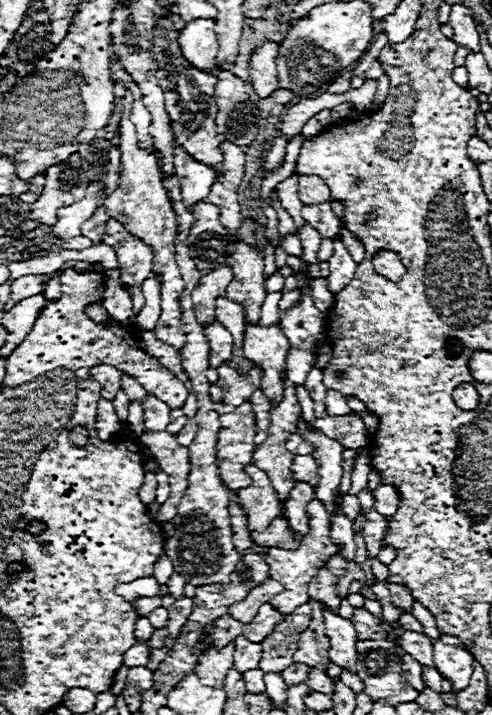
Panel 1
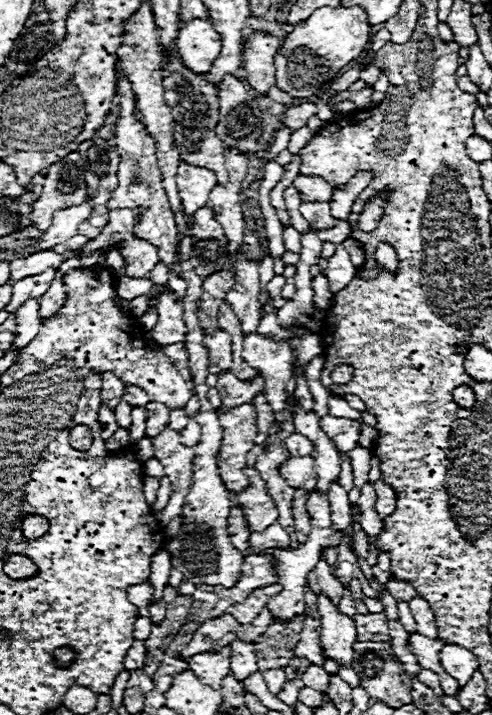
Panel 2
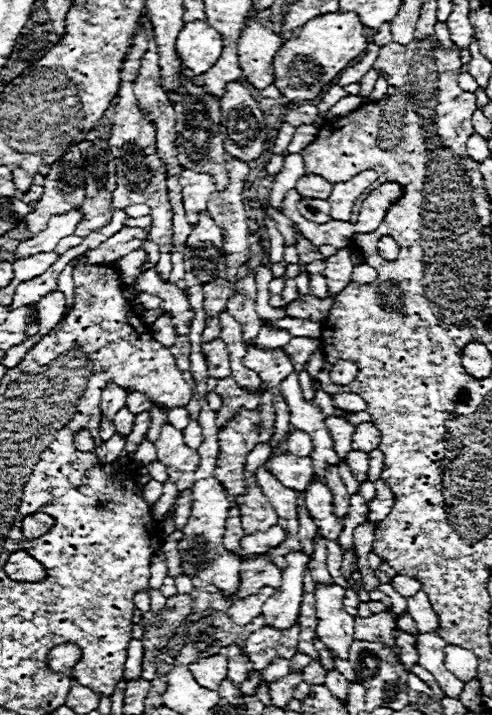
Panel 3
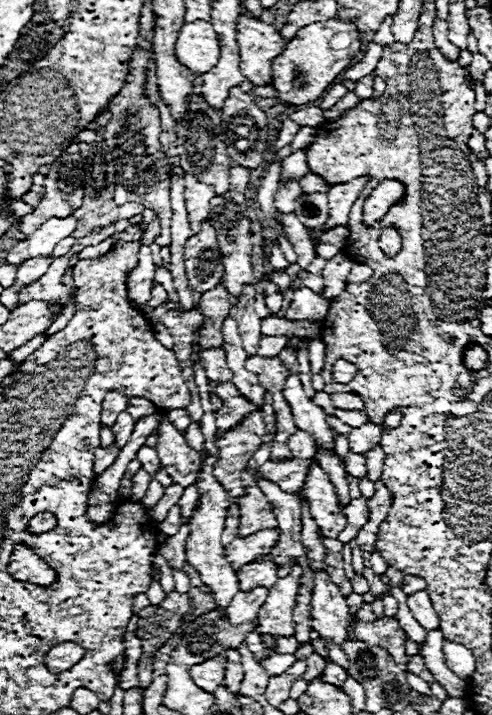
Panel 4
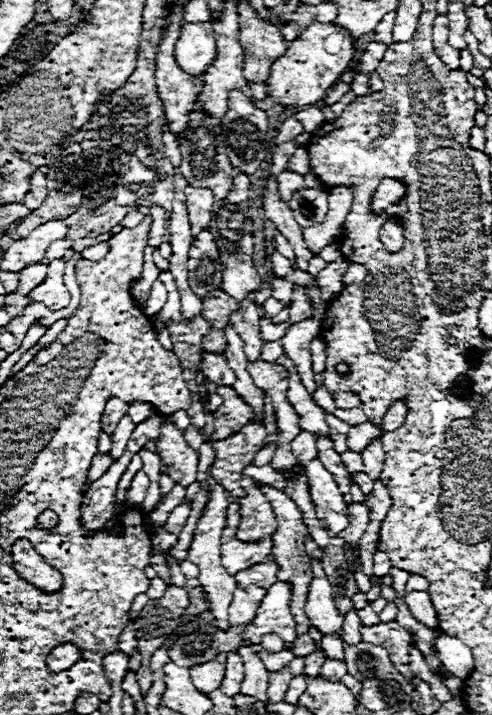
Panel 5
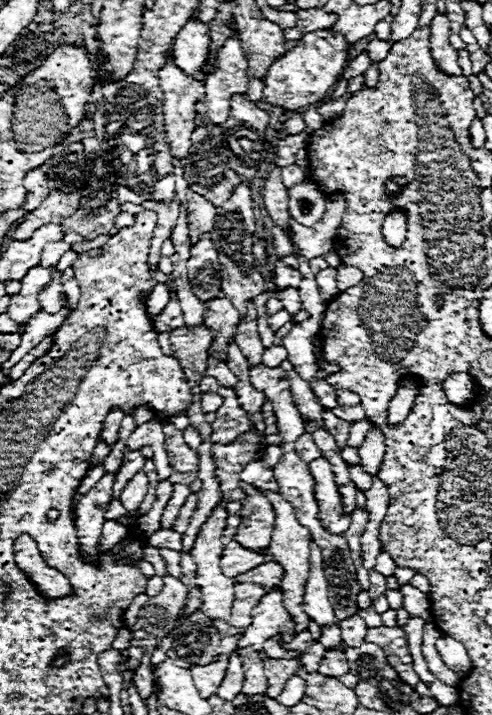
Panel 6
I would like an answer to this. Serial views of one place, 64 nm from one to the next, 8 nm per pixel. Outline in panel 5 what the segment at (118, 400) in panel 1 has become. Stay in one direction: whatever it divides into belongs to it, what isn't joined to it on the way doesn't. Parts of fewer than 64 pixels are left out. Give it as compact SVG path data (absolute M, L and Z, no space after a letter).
M122 416L118 426L116 426L116 432L112 434L112 450L110 450L110 456L116 460L122 456L124 448L126 448L126 442L130 440L130 434L134 430L134 422L128 418L128 416Z

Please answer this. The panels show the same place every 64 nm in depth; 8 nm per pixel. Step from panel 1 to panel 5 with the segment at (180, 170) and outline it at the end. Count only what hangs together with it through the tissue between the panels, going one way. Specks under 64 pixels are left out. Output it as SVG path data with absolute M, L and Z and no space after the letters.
M186 186L186 204L188 204L188 218L192 226L192 234L200 234L204 228L208 228L210 218L212 218L212 192L208 188L194 188Z

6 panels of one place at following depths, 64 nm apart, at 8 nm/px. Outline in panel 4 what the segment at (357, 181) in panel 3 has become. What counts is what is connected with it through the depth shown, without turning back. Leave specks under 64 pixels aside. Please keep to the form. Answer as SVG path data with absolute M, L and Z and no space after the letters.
M360 176L360 178L354 178L352 182L330 186L330 192L328 192L330 216L328 216L326 226L338 226L338 224L348 222L350 208L356 202L356 198L360 196L360 192L364 190L364 186L368 184L368 180L372 180L372 176Z

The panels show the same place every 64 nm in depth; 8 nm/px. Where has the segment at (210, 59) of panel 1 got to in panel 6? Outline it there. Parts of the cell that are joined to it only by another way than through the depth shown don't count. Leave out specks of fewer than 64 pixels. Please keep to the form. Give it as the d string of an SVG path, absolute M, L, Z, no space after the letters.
M188 20L172 44L174 64L182 72L188 72L190 76L200 72L208 60L210 44L212 44L210 26L206 22Z

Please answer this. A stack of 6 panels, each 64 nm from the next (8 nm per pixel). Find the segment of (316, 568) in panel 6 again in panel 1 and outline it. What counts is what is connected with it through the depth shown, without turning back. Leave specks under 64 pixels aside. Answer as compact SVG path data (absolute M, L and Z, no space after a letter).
M328 608L324 610L324 626L326 626L326 636L330 638L330 656L332 662L338 664L340 668L356 674L356 662L358 662L358 652L356 652L356 628L350 620L340 618L332 614Z

